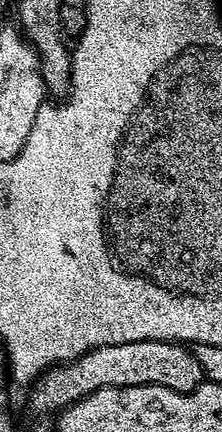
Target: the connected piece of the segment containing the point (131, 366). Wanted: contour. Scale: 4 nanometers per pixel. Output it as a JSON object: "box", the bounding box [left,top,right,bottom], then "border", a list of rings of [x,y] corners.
{"box":[29,340,206,416],"border":[[[143,340],[95,348],[73,362],[62,362],[61,365],[54,366],[32,383],[33,395],[30,396],[29,402],[33,405],[35,413],[53,416],[105,386],[144,384],[189,394],[195,388],[199,388],[204,381],[206,376],[201,361],[193,355],[188,345],[163,340]]]}

